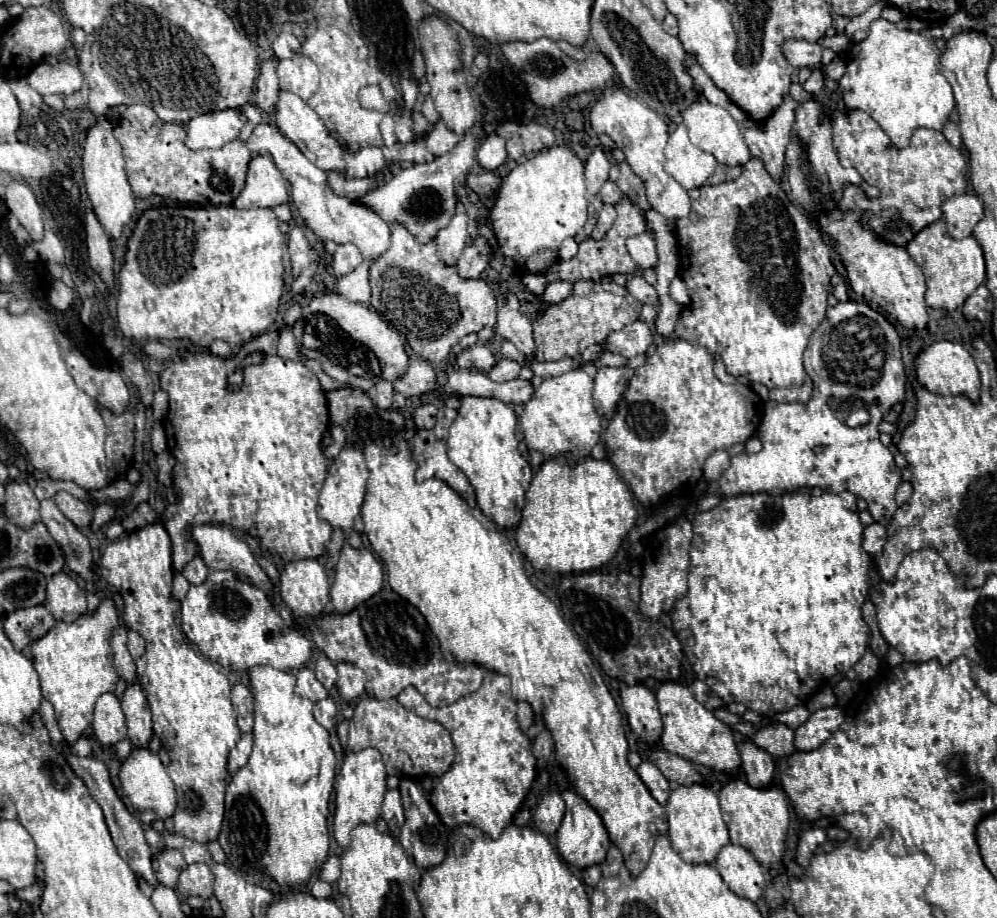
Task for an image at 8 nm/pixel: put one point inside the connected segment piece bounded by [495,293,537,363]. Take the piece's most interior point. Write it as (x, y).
(511, 325)

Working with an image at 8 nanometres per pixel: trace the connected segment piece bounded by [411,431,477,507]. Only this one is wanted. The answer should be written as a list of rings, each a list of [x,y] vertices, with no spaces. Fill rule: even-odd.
[[[419,431],[417,435],[417,443],[415,439],[411,439],[413,455],[419,463],[419,469],[415,473],[417,481],[425,481],[429,477],[437,477],[441,481],[445,481],[449,487],[453,487],[471,507],[477,505],[475,501],[475,493],[471,489],[471,483],[467,481],[467,477],[447,459],[445,455],[445,439],[439,437],[433,431]]]

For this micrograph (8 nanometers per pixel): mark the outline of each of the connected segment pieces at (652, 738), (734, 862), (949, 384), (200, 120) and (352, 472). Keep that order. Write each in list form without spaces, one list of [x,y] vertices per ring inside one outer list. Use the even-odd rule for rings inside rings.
[[[621,683],[619,693],[631,731],[637,733],[641,741],[655,745],[661,737],[661,715],[657,709],[655,694],[642,683]]]
[[[725,845],[713,865],[735,895],[751,901],[757,901],[763,889],[771,883],[769,871],[745,847],[739,845]]]
[[[935,341],[929,347],[921,349],[917,359],[915,359],[915,371],[917,371],[919,383],[933,393],[939,393],[939,395],[967,395],[973,401],[979,399],[979,389],[981,389],[979,371],[975,367],[973,357],[969,355],[969,351],[959,343]]]
[[[215,111],[201,117],[195,117],[187,123],[187,141],[189,149],[221,149],[229,141],[237,139],[243,121],[235,111]]]
[[[343,449],[337,459],[331,461],[325,485],[319,495],[319,507],[317,515],[327,521],[333,529],[341,529],[345,537],[351,535],[353,531],[353,521],[359,517],[363,497],[365,497],[365,483],[367,483],[367,465],[363,459],[363,453],[357,449]]]

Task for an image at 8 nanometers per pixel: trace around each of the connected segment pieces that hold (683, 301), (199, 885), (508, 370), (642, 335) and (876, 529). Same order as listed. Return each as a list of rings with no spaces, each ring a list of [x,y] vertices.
[[[675,277],[671,281],[671,299],[675,299],[679,305],[689,305],[691,303],[691,297],[689,297],[689,291],[687,291],[687,285],[683,279]]]
[[[195,863],[181,871],[177,881],[177,891],[185,897],[199,895],[207,899],[213,895],[211,885],[213,885],[213,873],[209,871],[209,867],[205,867],[205,863]]]
[[[501,359],[489,371],[489,377],[493,381],[509,381],[509,379],[517,379],[519,377],[519,371],[521,371],[521,365],[517,361],[513,361],[513,359]]]
[[[637,319],[629,327],[623,327],[621,331],[609,333],[609,337],[603,341],[607,351],[619,353],[627,359],[645,353],[647,347],[653,343],[653,329],[649,323]]]
[[[873,523],[873,525],[865,527],[865,531],[863,531],[863,549],[865,549],[869,555],[881,553],[885,541],[887,541],[887,533],[885,533],[885,527],[883,527],[883,525]]]

